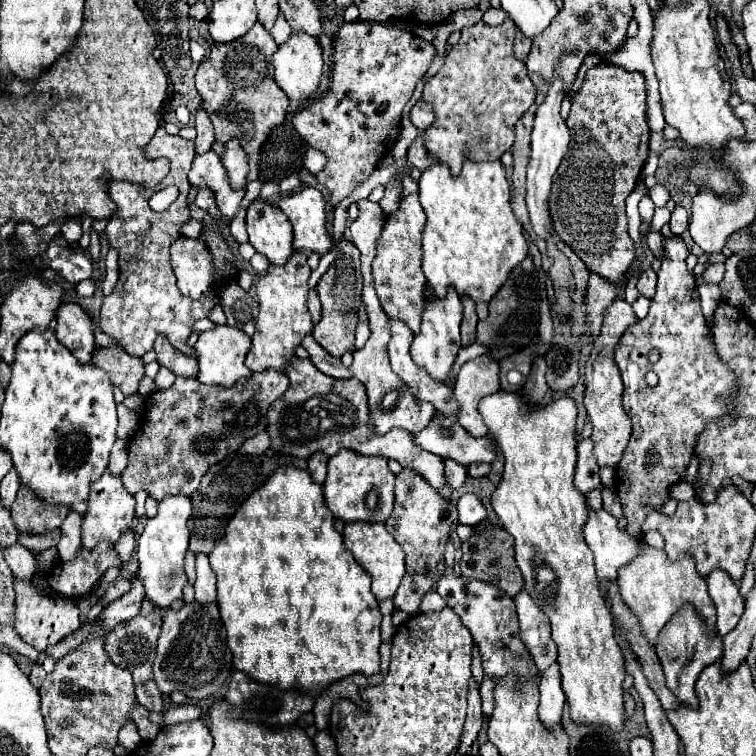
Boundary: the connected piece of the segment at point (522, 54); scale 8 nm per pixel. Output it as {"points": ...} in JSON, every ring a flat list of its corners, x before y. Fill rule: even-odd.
{"points":[[518,31,516,41,514,41,514,57,524,63,526,57,528,57,528,53,530,53,530,47,532,47,532,39,526,37,526,35,522,35,522,33]]}

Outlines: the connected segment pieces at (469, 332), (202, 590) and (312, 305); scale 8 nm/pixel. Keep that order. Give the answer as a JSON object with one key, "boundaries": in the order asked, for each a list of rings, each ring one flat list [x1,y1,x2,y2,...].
{"boundaries":[[[464,295,462,297,462,305,464,305,464,319,462,319,462,345,470,345,474,343,474,335,476,335,476,303,472,297]],[[204,553,196,555,196,581,194,581,194,589,196,589,196,599,200,603,210,603,216,601,216,575,210,569,208,557]],[[310,291,310,293,308,293,307,307,310,315,312,315,312,321,318,323,318,321,320,321,320,299,318,299,316,291]]]}

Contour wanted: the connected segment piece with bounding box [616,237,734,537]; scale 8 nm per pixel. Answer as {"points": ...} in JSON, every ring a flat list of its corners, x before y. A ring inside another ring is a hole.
{"points":[[666,237,664,239,664,261,658,271,658,291,650,303,650,311,644,319,636,321,620,339,616,347,616,363,624,381,624,411,632,419,632,437,628,447,624,449,622,461,616,467,618,479,622,485,616,485,618,497,624,507,624,517,628,519,626,529,630,535,642,537,642,523,646,515,654,509,660,509,670,497,668,487,674,483,686,479,686,467,694,451,696,437,704,429,706,423,712,419,722,417,728,411,730,391,734,389,734,379,728,371,728,367,718,359,718,353,714,345,708,343,710,329,706,327,702,309,700,309,700,297,696,291,696,281,692,271,686,267,688,247,682,237],[658,349,660,361,650,365,648,363,648,351],[648,371,654,371,658,375,658,385,648,387,644,377]]}

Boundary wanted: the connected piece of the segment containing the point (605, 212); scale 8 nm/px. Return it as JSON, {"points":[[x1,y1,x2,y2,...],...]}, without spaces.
{"points":[[602,63,592,67,582,87,572,95,570,115,566,125,572,133,568,153,558,167,550,195,550,215,556,235,590,267,590,271,604,275,608,281,620,281,636,259,634,243,628,235,624,201,634,191,649,152,650,129,646,123,646,79,642,73,628,73,622,67]]}

